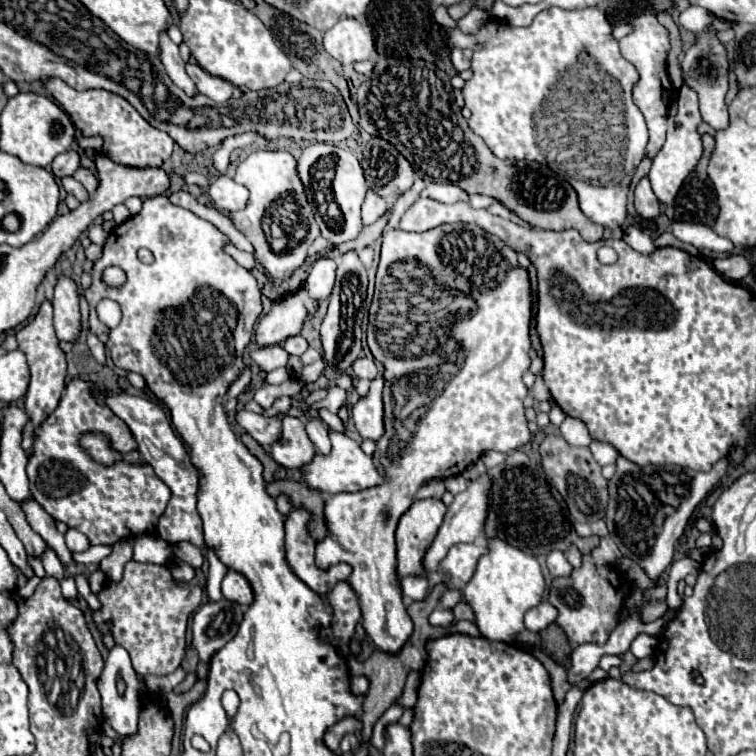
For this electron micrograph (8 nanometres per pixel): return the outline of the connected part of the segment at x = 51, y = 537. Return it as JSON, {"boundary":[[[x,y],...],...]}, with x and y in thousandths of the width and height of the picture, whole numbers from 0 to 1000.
{"boundary":[[[46,660],[33,663],[33,665],[30,665],[30,676],[33,676],[36,689],[38,689],[38,694],[44,697],[44,702],[57,710],[57,716],[75,731],[75,737],[81,739],[81,745],[89,750],[89,747],[97,742],[97,734],[94,734],[94,729],[89,726],[83,708],[75,702],[73,689],[57,676],[57,671],[54,671]]]}

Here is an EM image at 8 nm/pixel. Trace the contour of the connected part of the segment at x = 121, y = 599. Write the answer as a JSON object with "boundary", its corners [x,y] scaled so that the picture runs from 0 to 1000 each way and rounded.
{"boundary":[[[171,742],[163,769],[142,771],[131,784],[136,806],[123,811],[123,821],[134,837],[147,835],[152,851],[171,861],[181,893],[221,893],[239,880],[247,819],[266,800],[266,787],[263,774],[237,776],[218,747]]]}

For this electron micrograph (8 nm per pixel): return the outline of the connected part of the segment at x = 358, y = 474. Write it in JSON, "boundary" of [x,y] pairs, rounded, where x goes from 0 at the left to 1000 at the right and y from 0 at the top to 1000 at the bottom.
{"boundary":[[[435,567],[435,581],[438,581],[438,599],[435,602],[417,599],[417,604],[398,618],[401,639],[406,639],[411,649],[443,655],[451,649],[478,649],[504,639],[504,628],[496,620],[493,607],[475,594],[475,586],[462,581],[454,570],[440,570],[440,567]]]}

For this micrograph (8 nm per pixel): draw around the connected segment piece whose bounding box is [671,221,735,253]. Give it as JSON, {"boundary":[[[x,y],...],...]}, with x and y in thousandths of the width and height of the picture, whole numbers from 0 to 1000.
{"boundary":[[[896,292],[893,300],[888,303],[888,308],[903,319],[903,321],[914,321],[927,332],[943,332],[943,335],[967,335],[972,329],[972,324],[959,316],[951,313],[940,300],[933,300],[930,295],[901,295]]]}

